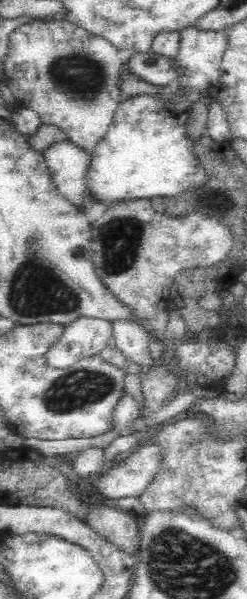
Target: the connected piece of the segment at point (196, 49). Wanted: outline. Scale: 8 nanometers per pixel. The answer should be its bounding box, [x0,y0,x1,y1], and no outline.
[176,30,226,90]

